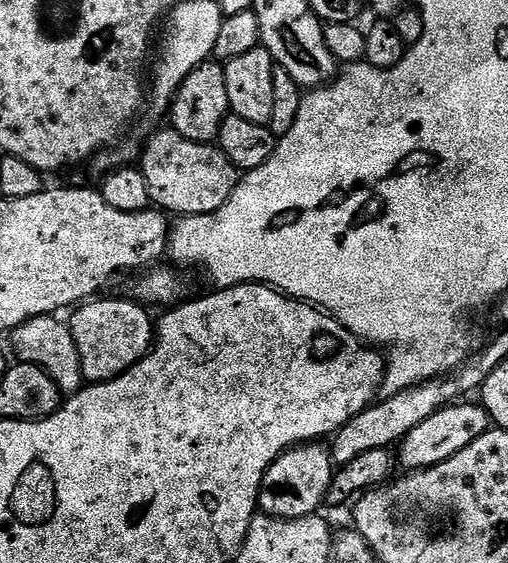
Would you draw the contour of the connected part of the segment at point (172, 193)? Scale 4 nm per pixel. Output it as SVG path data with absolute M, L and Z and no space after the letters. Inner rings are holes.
M164 126L161 132L156 132L144 144L144 153L138 161L140 173L146 178L146 187L150 189L152 204L165 213L181 216L197 216L210 214L218 210L230 198L238 183L238 169L226 158L226 154L215 143L199 144L182 138L170 126Z

